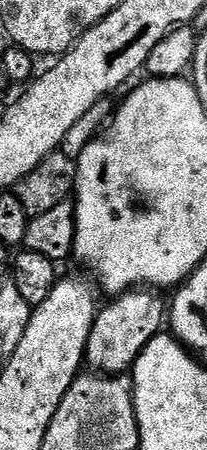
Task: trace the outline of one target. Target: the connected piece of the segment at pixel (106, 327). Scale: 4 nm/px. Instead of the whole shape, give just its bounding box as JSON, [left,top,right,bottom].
[85,288,168,376]

